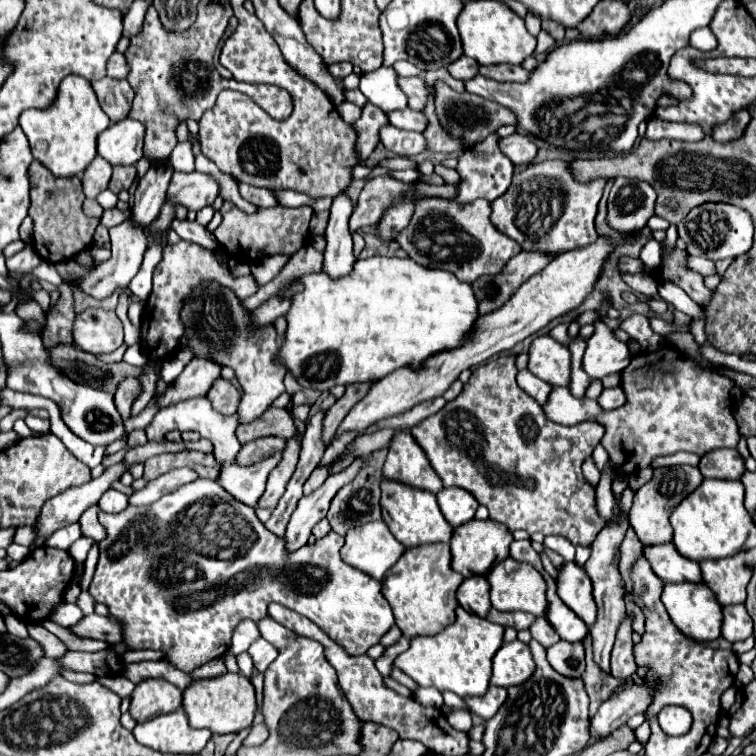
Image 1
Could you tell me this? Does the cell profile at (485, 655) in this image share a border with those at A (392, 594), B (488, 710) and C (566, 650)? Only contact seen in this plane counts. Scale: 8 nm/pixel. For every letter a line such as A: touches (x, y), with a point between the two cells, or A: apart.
A: touches (432, 635)
B: touches (478, 695)
C: apart

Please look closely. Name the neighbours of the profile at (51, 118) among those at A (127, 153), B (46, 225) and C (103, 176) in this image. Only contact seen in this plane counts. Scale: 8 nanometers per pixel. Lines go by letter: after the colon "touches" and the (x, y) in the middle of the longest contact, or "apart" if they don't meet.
A: touches (97, 137)
B: touches (52, 171)
C: touches (87, 165)

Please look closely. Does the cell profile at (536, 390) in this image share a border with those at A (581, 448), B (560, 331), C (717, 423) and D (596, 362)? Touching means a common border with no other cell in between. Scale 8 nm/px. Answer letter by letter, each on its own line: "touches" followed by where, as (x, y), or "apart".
A: touches (525, 391)
B: apart
C: touches (548, 397)
D: apart

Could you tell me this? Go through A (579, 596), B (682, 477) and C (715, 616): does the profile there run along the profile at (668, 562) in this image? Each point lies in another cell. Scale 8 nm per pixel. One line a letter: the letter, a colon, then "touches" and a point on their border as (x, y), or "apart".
A: apart
B: touches (657, 543)
C: touches (683, 581)

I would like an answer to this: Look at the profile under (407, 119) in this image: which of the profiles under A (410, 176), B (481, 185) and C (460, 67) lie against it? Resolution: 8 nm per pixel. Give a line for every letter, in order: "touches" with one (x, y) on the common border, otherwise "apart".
A: apart
B: apart
C: apart

